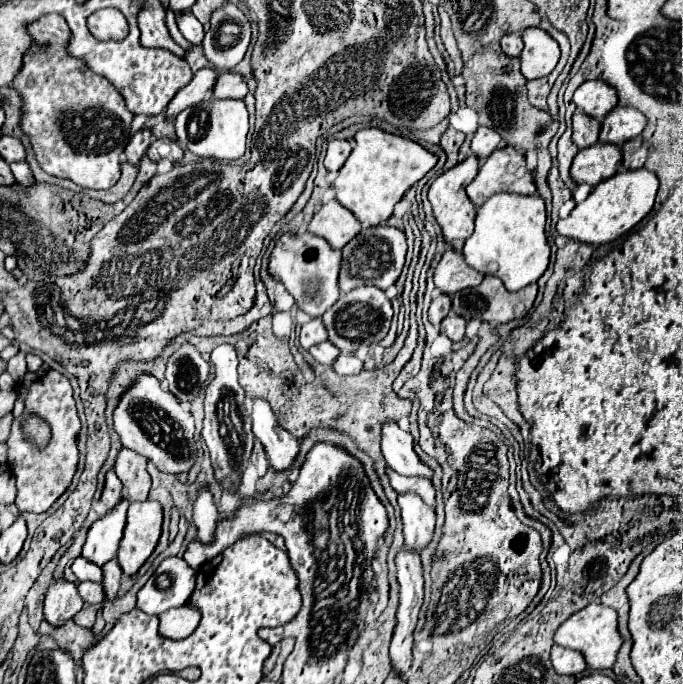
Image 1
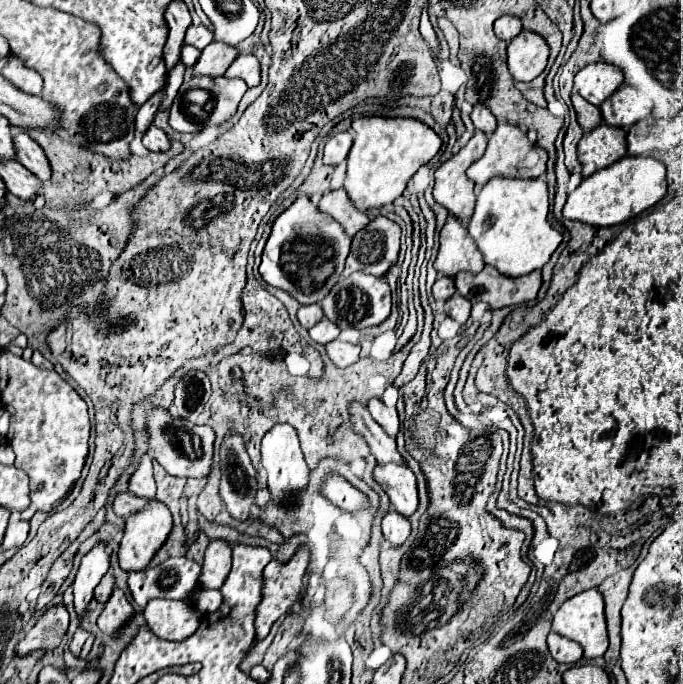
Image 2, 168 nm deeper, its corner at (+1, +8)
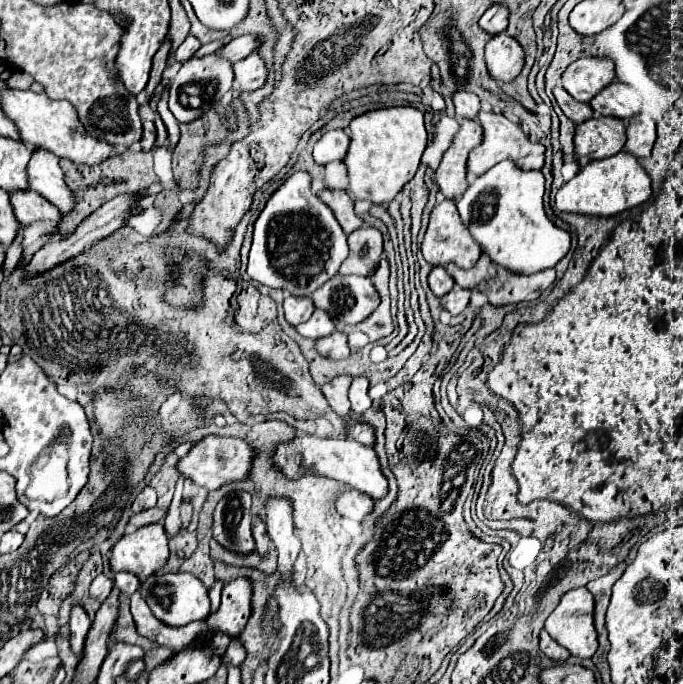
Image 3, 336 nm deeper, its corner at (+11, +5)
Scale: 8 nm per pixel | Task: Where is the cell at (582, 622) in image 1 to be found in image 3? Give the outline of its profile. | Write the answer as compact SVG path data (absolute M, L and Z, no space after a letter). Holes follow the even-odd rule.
M585 589L565 593L549 615L545 629L571 655L587 659L597 651L597 631L593 625L593 595Z

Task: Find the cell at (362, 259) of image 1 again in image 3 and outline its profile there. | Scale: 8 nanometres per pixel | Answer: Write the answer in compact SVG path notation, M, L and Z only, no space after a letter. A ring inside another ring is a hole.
M361 227L347 237L349 257L341 265L341 275L371 275L383 253L383 237L373 227Z

